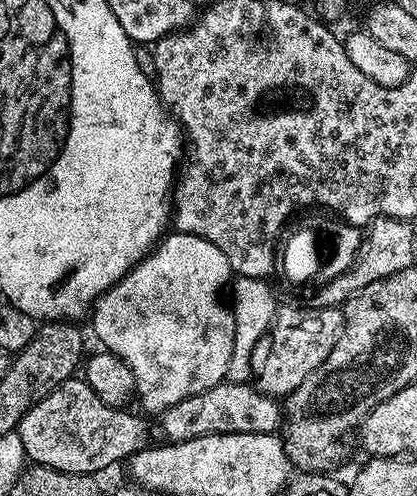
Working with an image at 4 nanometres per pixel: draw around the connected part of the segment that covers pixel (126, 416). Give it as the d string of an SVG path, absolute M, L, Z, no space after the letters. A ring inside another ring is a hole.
M71 377L54 393L42 397L22 417L18 434L24 454L33 464L71 475L95 475L149 446L148 427L128 409L111 407L90 389L83 377Z

